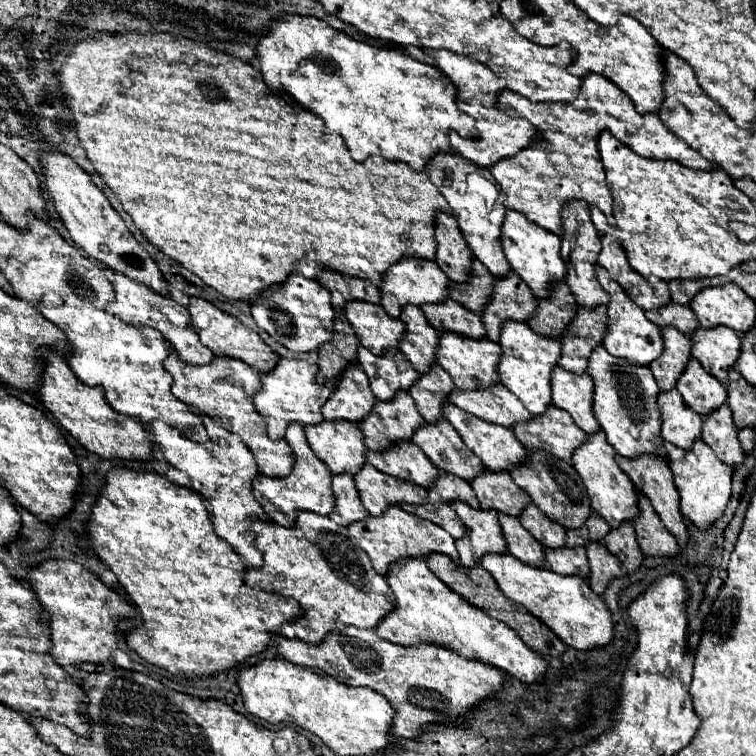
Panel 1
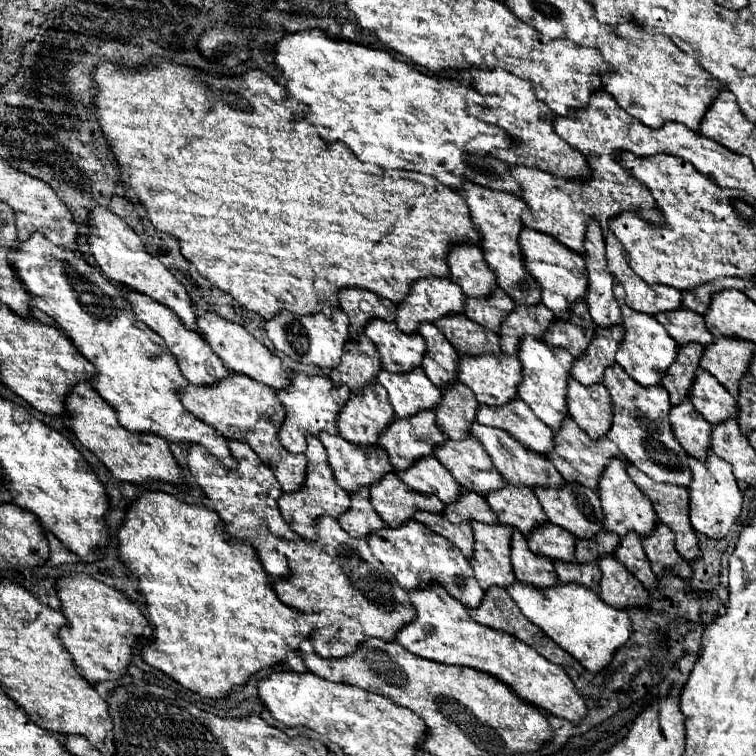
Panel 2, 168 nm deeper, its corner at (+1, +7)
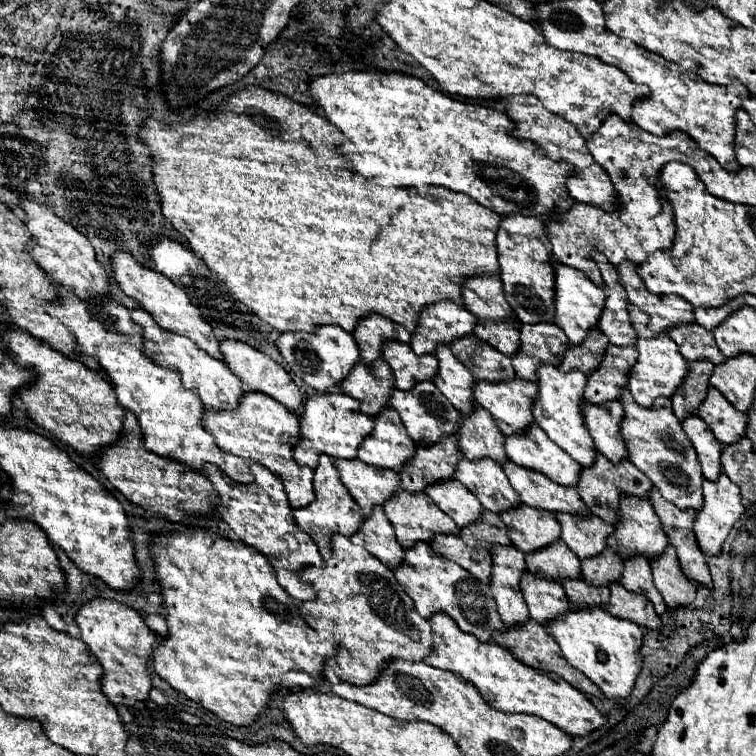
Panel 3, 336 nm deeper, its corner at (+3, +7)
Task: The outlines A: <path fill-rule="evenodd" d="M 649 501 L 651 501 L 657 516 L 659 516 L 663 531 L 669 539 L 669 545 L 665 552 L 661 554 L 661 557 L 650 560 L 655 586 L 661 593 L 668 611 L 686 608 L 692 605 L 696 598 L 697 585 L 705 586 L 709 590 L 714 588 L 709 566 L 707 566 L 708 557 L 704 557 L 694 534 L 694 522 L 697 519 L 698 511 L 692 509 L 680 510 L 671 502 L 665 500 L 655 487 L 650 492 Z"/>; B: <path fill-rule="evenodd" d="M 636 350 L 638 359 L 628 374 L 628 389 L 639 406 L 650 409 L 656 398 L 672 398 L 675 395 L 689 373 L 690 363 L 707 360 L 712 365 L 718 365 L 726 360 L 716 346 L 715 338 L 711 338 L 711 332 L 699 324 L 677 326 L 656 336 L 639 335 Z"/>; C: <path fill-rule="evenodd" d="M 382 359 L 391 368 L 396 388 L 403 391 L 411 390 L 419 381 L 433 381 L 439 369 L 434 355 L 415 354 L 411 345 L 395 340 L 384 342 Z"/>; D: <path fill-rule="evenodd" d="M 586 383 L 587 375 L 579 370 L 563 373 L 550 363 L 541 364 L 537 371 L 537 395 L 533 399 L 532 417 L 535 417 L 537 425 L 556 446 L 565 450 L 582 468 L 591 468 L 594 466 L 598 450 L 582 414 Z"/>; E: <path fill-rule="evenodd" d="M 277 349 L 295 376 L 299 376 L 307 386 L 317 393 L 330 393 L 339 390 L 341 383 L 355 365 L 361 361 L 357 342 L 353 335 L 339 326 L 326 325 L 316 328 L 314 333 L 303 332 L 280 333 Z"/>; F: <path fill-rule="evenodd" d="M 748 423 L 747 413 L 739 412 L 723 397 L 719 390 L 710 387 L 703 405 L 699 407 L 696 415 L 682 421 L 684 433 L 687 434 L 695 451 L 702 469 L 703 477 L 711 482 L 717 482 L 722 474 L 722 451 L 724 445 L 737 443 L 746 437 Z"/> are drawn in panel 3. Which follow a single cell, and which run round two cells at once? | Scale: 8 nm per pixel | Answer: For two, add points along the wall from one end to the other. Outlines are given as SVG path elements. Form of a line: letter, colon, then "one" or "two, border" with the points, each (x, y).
A: two, border (669, 545), (675, 550), (682, 572), (696, 585)
B: two, border (666, 333), (678, 348), (689, 363)
C: one
D: one
E: one
F: two, border (695, 415), (698, 415), (703, 420), (710, 432), (723, 445)

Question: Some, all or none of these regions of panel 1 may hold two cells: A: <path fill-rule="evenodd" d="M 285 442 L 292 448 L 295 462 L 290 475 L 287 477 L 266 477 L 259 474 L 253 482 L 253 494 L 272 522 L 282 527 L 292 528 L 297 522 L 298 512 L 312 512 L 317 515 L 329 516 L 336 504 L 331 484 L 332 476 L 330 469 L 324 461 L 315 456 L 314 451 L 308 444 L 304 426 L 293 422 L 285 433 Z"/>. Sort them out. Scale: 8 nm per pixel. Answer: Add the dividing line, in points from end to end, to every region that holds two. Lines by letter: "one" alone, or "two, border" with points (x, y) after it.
A: one

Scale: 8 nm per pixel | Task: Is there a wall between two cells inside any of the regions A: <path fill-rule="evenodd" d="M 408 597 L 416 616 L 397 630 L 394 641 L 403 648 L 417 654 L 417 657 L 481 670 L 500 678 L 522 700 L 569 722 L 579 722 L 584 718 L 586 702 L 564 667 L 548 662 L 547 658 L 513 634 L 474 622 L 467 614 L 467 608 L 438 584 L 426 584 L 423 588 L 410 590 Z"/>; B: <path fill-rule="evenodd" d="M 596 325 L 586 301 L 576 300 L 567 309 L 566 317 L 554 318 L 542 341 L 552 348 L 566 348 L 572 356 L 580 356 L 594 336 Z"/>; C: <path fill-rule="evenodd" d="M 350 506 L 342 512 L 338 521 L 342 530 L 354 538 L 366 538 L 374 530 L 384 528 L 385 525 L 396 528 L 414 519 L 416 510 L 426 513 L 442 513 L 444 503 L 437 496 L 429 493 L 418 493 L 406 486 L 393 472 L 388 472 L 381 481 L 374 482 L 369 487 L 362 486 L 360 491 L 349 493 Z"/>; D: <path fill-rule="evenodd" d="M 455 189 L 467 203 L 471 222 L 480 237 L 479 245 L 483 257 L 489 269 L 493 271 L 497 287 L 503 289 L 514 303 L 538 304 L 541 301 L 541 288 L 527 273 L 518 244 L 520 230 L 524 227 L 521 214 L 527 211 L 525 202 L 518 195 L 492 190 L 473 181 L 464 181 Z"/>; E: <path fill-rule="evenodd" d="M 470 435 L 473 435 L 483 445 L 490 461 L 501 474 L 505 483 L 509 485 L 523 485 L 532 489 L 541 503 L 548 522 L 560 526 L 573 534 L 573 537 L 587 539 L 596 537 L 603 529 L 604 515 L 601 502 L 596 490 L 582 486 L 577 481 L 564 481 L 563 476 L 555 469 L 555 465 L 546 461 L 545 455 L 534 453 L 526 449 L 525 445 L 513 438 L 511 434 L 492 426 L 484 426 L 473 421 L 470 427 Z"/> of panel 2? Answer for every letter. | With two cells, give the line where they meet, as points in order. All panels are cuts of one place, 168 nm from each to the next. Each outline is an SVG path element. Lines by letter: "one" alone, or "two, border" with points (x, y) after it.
A: one
B: one
C: two, border (368, 487), (370, 505), (385, 524)
D: one
E: two, border (564, 481), (560, 485), (540, 485), (532, 489)

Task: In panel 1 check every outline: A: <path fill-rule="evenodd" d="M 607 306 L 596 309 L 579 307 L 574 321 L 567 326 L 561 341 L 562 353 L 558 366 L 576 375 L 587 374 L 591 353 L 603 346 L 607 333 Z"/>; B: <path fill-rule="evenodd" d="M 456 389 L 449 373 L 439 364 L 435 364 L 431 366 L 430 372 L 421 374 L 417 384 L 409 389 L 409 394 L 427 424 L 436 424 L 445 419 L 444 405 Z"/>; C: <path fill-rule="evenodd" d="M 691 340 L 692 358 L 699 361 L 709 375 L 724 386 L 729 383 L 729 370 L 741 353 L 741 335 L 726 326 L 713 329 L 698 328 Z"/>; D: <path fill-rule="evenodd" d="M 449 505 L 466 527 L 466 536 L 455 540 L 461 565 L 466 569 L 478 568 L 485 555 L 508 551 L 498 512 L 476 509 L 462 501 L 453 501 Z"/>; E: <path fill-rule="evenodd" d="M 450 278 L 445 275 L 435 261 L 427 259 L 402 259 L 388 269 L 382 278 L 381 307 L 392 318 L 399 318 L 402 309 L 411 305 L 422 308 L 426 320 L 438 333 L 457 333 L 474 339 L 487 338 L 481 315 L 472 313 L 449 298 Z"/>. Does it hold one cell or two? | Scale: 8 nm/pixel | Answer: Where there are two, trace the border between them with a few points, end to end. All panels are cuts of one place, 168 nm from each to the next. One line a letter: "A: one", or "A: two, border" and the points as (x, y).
A: one
B: one
C: one
D: one
E: two, border (448, 298), (440, 303), (426, 303), (421, 307)

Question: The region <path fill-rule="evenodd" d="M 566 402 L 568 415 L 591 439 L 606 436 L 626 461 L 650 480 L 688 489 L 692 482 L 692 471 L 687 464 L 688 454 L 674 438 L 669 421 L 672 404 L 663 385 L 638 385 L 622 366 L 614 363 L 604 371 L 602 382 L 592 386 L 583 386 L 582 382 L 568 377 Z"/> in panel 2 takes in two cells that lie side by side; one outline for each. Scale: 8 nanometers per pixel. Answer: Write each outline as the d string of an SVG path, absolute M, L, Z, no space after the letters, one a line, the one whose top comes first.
M614 363L603 373L602 383L607 388L613 410L613 421L610 424L606 437L614 446L625 456L630 465L636 466L638 470L646 475L650 480L668 485L679 485L688 489L689 483L692 482L692 471L687 464L687 452L679 445L671 429L669 421L669 411L671 410L670 396L663 385L641 386L635 382L629 374L625 373L622 366Z
M568 377L566 402L568 415L591 439L606 436L613 421L613 410L610 394L602 382L583 386L582 382Z

